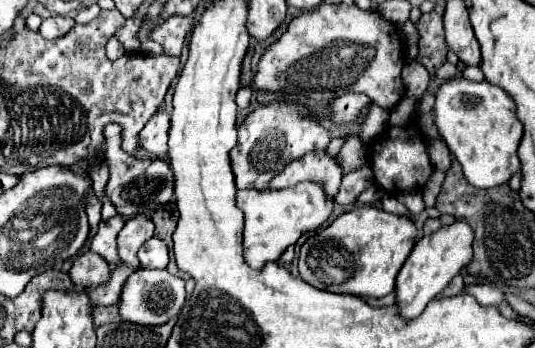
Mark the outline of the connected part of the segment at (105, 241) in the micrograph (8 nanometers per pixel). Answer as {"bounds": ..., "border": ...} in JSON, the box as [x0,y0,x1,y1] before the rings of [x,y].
{"bounds":[89,215,125,267],"border":[[[115,215],[107,221],[101,221],[97,233],[91,237],[91,245],[89,245],[91,251],[103,255],[111,267],[115,267],[115,263],[119,263],[117,233],[123,229],[123,225],[125,225],[125,219],[121,215]]]}

